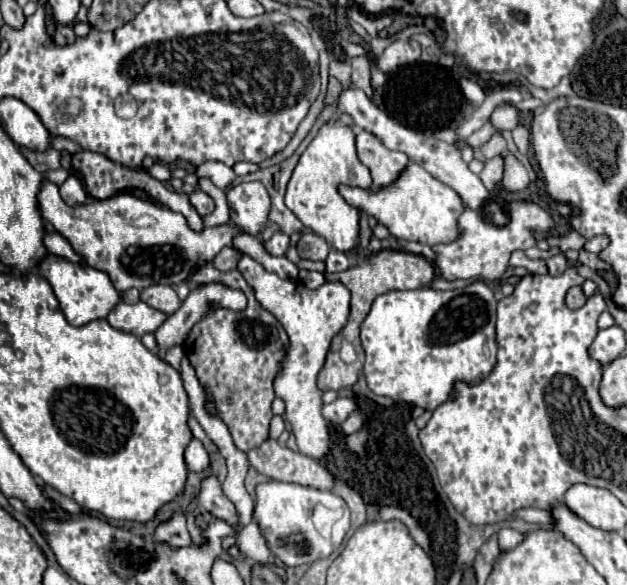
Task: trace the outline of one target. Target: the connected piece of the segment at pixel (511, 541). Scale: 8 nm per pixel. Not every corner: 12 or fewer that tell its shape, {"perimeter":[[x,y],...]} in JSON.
{"perimeter":[[510,527],[498,531],[500,551],[514,549],[524,541],[524,533]]}

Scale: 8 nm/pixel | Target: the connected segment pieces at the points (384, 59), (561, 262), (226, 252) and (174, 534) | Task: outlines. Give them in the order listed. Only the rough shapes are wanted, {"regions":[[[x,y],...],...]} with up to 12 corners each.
{"regions":[[[398,39],[378,57],[384,73],[418,61],[418,51]],[[554,255],[546,261],[548,273],[562,273],[566,257]],[[224,247],[212,261],[220,271],[236,269],[242,253]],[[174,513],[156,539],[174,549],[192,545],[184,515]]]}

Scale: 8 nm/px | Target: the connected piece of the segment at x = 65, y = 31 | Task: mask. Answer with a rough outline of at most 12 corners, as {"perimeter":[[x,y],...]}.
{"perimeter":[[58,27],[54,33],[56,45],[72,45],[78,37],[72,27]]}

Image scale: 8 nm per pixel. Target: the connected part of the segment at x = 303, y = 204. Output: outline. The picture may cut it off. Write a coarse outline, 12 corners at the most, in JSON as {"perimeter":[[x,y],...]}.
{"perimeter":[[326,123],[302,153],[286,207],[356,257],[360,209],[338,187],[374,189],[350,123]]}

